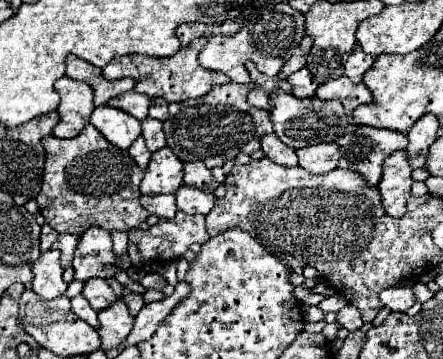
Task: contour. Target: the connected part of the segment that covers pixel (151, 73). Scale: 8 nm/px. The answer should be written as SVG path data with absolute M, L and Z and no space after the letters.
M196 38L192 40L186 48L182 48L176 56L170 58L148 58L144 54L126 54L122 58L114 58L108 62L108 66L102 70L106 80L118 80L124 76L130 76L136 80L136 92L146 94L148 98L164 98L166 102L182 102L188 98L200 98L206 92L210 92L212 86L216 84L226 84L230 78L220 72L210 72L204 70L198 64L198 52L206 46L206 38Z

